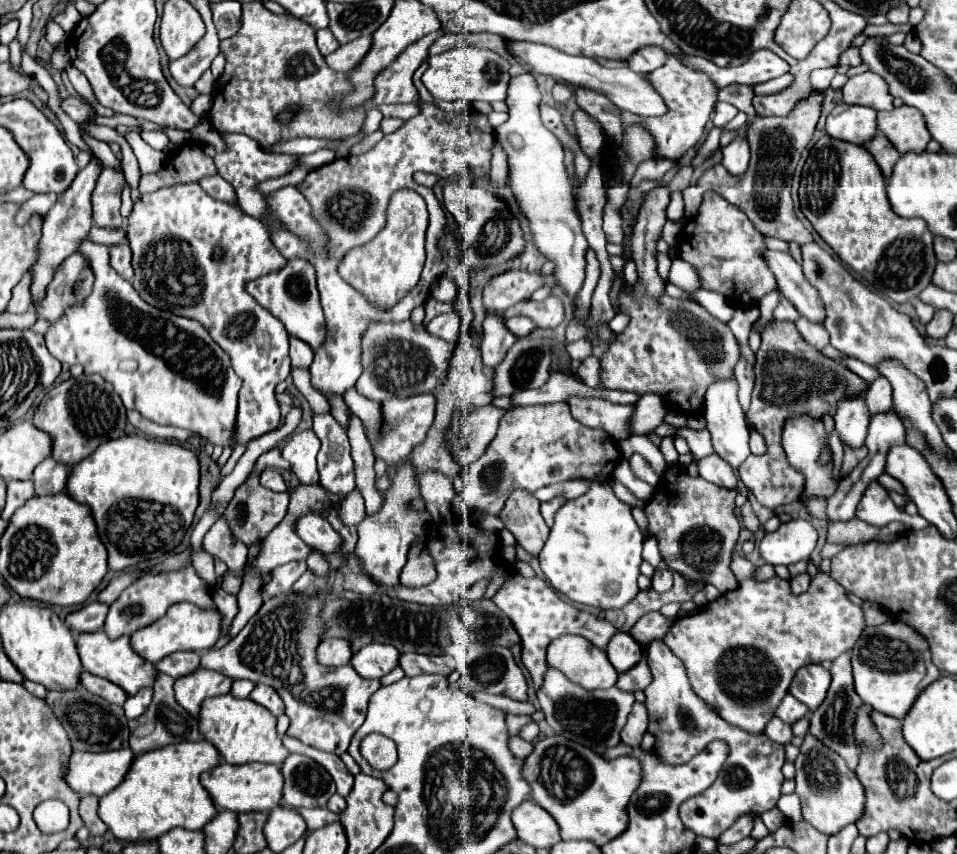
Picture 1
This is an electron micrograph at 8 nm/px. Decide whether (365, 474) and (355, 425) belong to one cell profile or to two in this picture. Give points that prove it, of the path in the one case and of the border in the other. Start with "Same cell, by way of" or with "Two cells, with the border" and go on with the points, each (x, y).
Same cell, by way of (358, 450)

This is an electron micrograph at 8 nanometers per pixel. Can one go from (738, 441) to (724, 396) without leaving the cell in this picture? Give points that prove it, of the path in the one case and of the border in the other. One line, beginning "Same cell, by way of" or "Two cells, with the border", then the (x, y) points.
Same cell, by way of (727, 418)

